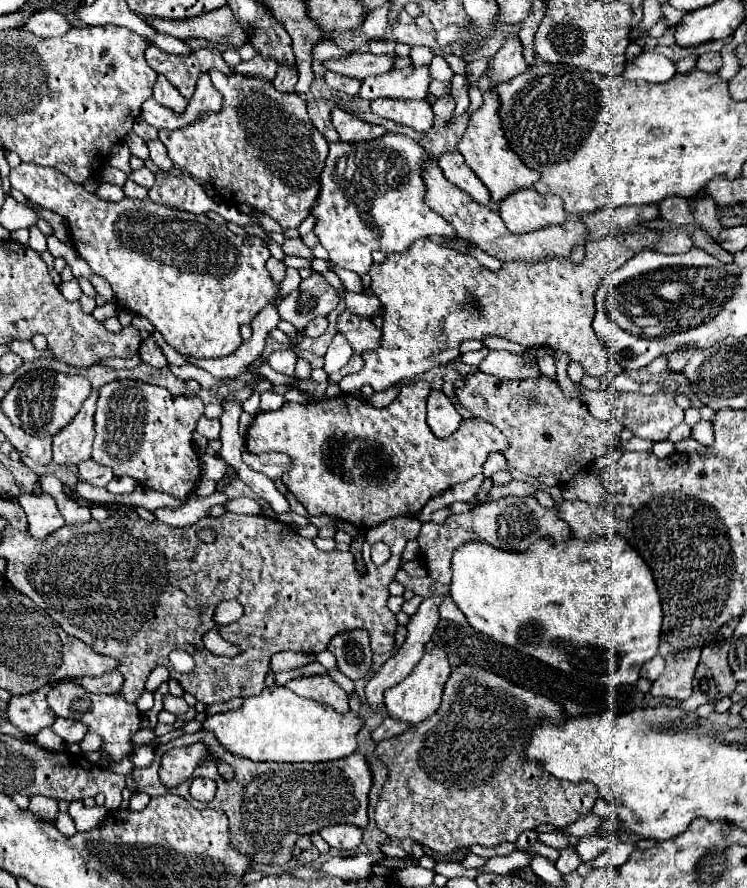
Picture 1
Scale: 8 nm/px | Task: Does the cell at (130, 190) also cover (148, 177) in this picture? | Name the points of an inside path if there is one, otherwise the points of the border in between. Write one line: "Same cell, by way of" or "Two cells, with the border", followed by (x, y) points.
Two cells, with the border (128, 179), (132, 180), (132, 183), (139, 184), (139, 186), (144, 186), (146, 189), (148, 189)

